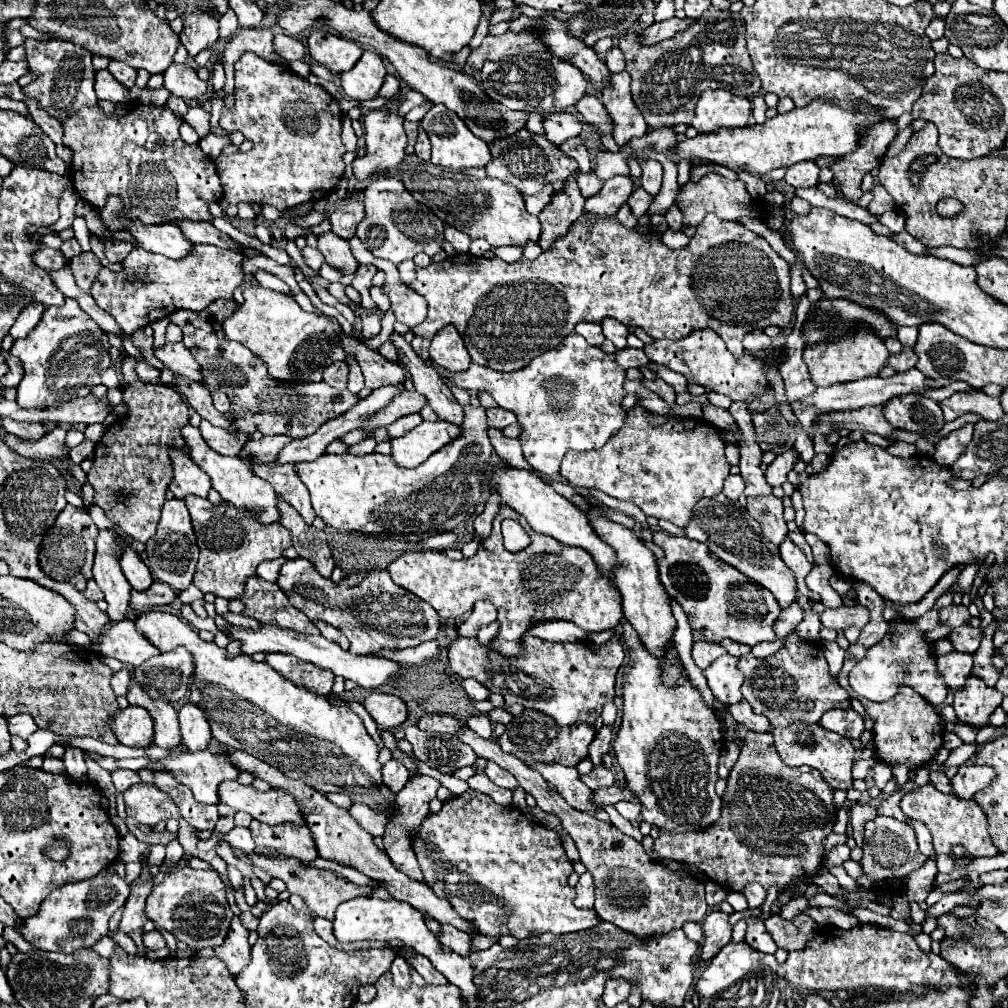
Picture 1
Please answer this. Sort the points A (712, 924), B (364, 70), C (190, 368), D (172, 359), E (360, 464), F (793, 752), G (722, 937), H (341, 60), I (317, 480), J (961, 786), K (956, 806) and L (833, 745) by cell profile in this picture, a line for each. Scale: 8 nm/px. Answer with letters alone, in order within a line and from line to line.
A G
B
C D
E I
F L
H
J
K

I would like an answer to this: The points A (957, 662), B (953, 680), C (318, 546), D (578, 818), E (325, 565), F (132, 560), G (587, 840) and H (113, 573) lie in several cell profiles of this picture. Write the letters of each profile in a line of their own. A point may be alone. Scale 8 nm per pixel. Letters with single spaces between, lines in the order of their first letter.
A B
C E
D G
F
H

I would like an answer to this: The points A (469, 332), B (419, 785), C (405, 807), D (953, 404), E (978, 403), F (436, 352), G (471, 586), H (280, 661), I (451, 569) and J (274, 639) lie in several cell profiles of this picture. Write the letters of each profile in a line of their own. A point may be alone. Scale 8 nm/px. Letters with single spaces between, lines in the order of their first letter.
A
B C
D E
F
G I
H
J

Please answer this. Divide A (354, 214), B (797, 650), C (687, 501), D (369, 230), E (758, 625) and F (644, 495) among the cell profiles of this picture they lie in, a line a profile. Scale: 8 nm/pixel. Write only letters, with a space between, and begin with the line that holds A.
A
B
C F
D
E

